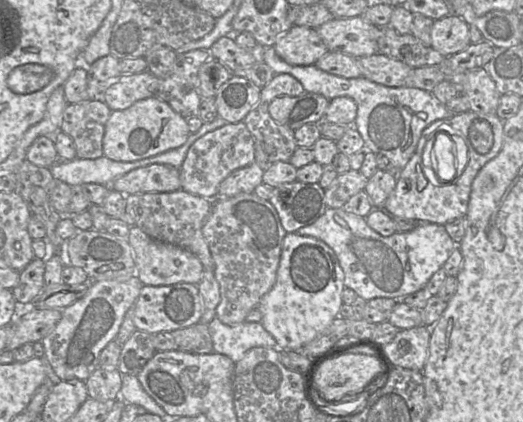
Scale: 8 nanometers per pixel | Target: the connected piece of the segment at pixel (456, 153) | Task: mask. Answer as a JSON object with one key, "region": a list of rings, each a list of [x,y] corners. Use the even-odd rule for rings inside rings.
{"region":[[[440,131],[427,142],[422,154],[423,165],[432,168],[440,182],[446,183],[462,167],[463,157],[468,156],[468,148],[458,134]]]}

